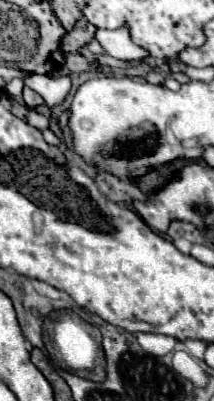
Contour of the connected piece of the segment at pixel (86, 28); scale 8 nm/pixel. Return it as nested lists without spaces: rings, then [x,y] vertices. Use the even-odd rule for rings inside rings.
[[[84,17],[78,19],[76,25],[74,25],[74,29],[68,31],[68,33],[60,39],[60,49],[66,51],[66,53],[76,51],[78,47],[82,47],[82,45],[86,45],[90,39],[94,39],[94,29],[96,29],[96,27],[94,27],[92,23],[88,23]]]

